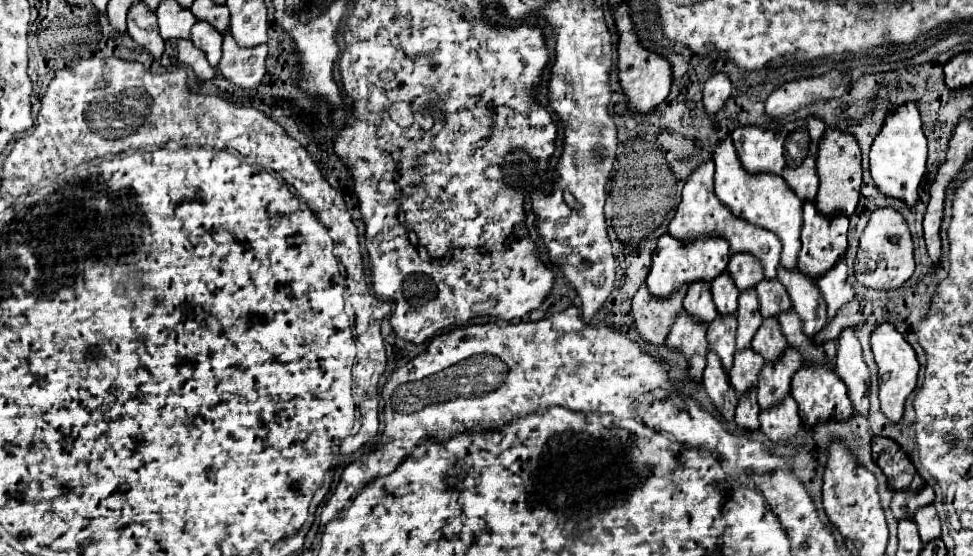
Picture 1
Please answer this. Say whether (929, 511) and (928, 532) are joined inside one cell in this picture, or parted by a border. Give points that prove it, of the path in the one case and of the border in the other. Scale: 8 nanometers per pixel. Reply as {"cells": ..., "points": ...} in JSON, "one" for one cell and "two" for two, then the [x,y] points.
{"cells":"one","points":[[925,522]]}

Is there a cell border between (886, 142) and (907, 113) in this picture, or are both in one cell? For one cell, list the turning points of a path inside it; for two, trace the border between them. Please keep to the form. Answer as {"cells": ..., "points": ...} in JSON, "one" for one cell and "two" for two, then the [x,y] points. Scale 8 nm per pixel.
{"cells":"one","points":[[904,133]]}

